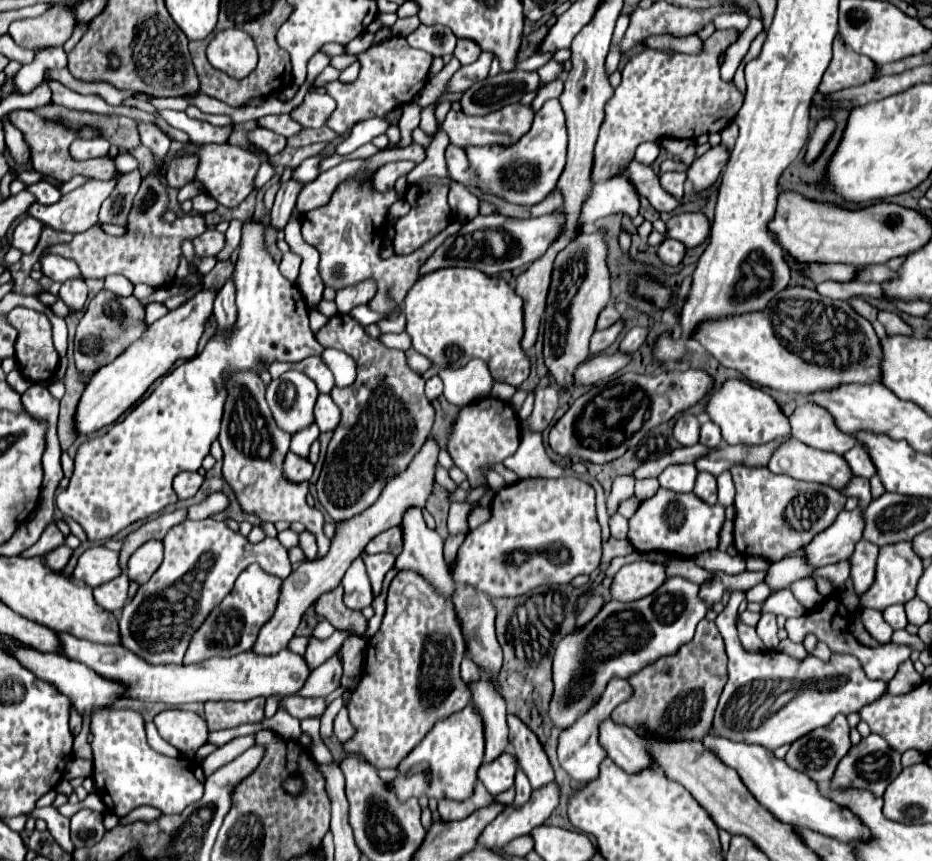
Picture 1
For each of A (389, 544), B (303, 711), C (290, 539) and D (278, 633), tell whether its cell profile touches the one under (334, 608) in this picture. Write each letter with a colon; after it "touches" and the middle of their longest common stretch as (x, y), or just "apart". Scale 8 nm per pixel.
A: apart
B: apart
C: apart
D: touches (326, 592)

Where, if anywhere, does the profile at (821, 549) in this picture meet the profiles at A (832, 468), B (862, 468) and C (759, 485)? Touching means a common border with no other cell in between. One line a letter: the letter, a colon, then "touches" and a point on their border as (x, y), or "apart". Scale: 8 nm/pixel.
A: apart
B: apart
C: touches (824, 529)

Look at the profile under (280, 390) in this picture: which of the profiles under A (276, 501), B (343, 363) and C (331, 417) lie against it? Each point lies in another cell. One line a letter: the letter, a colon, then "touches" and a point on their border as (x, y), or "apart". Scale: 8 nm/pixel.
A: touches (273, 414)
B: apart
C: touches (313, 408)

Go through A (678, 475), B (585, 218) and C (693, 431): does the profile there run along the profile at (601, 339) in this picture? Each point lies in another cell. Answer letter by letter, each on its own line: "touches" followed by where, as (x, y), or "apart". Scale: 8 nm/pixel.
A: apart
B: apart
C: apart

